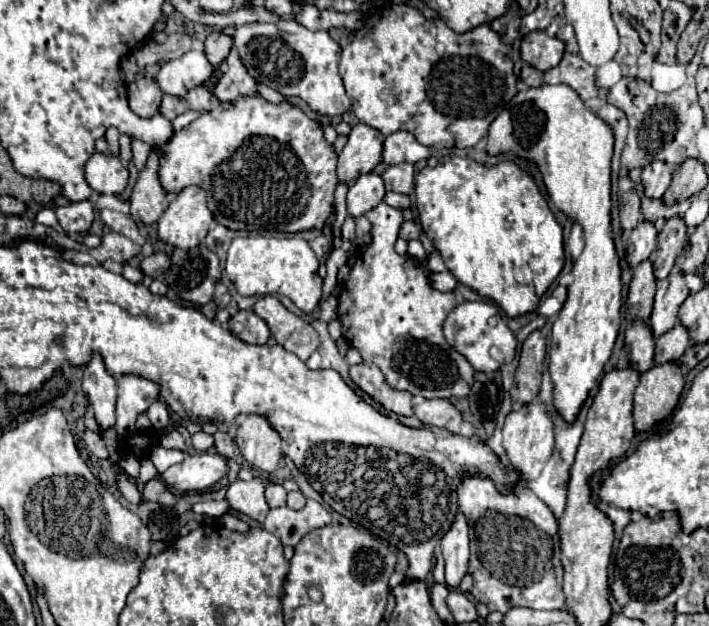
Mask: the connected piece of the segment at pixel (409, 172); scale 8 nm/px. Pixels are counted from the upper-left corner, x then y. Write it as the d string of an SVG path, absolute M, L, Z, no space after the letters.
M398 163L388 167L382 173L386 191L396 191L396 193L412 193L414 191L414 165L410 163Z

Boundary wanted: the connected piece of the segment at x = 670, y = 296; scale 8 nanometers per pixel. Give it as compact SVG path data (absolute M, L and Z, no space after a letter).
M674 269L666 279L658 281L656 301L650 315L650 327L654 331L654 337L660 337L668 329L672 329L678 321L678 309L688 297L688 287L684 283L682 271Z

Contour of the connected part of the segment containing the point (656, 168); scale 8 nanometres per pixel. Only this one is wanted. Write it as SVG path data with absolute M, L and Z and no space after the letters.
M648 163L642 171L642 183L644 183L644 193L652 199L662 199L664 191L668 189L672 179L672 167L668 163Z

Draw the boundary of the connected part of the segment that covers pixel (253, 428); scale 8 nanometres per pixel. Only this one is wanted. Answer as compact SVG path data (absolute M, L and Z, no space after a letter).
M246 415L236 433L236 445L248 465L274 473L282 459L282 437L260 415Z

